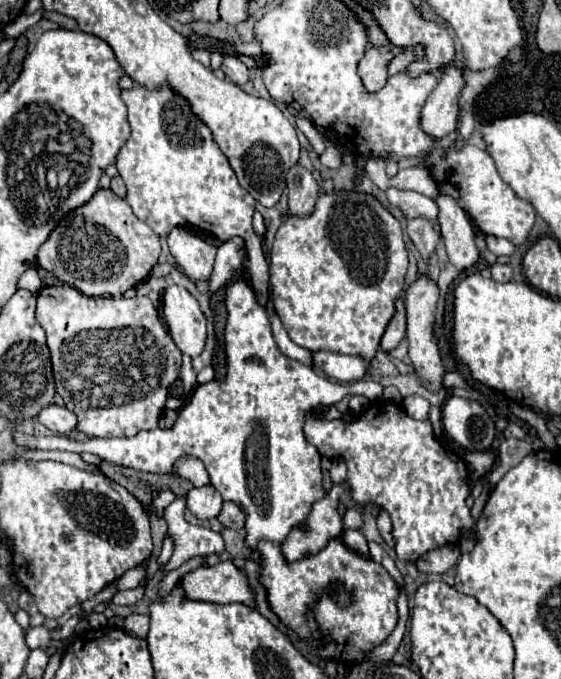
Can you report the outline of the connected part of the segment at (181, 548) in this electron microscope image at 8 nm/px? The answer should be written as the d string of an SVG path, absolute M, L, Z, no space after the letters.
M176 498L164 512L164 520L168 524L168 534L176 542L174 554L172 554L170 562L164 566L164 570L174 570L192 556L212 554L212 552L224 550L222 536L218 532L208 530L208 528L188 524L184 520L184 510L186 510L186 500Z

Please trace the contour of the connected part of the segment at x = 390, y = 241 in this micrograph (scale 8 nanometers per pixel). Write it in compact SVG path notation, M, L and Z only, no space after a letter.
M334 190L318 196L310 216L290 216L276 232L270 254L272 304L288 336L308 350L330 350L374 360L382 332L394 316L394 302L404 290L408 250L400 222L372 194Z

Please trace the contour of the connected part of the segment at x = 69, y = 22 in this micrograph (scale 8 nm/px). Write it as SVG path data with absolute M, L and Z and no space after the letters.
M46 12L46 14L44 14L44 18L48 18L48 20L56 22L60 28L66 28L66 30L78 30L78 24L76 24L72 18L62 16L62 14L58 14L58 12Z

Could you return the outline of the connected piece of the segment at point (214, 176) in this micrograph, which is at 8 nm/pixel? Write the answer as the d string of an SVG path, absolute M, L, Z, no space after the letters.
M134 86L132 90L122 90L122 100L128 108L128 124L132 134L128 142L122 146L116 158L116 168L126 184L126 202L132 206L134 214L146 222L158 236L166 238L168 232L176 226L196 226L220 238L222 242L242 236L246 248L250 252L250 280L256 292L256 300L260 306L266 306L268 300L268 264L260 248L260 238L254 234L252 228L252 214L254 214L254 198L238 184L236 174L232 172L226 156L220 152L216 142L212 140L210 130L192 114L188 102L174 94L168 88L162 90L146 90L142 86Z

